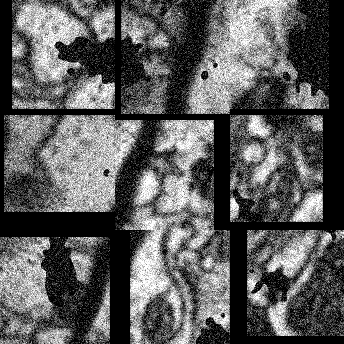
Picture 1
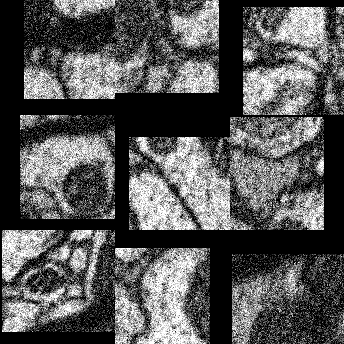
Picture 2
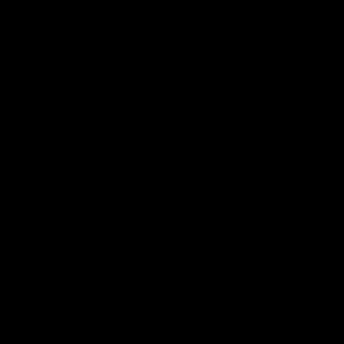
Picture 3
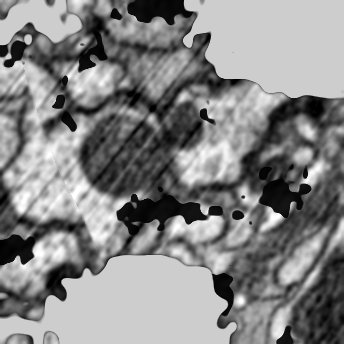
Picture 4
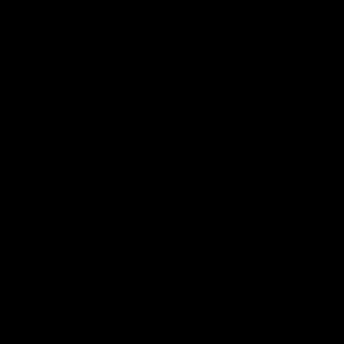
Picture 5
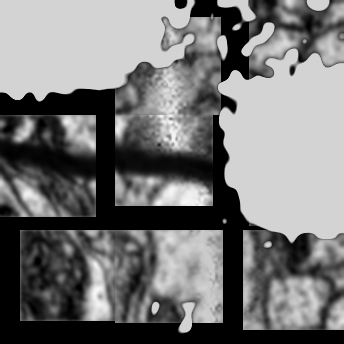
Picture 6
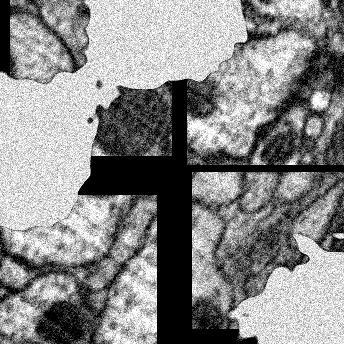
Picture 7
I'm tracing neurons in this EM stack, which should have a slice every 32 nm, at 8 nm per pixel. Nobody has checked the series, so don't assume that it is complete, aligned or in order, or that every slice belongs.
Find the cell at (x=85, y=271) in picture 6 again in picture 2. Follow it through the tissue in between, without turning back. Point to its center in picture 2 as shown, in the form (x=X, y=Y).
(x=330, y=277)

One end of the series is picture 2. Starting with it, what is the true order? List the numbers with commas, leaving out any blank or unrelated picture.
2, 7, 1, 4, 6

